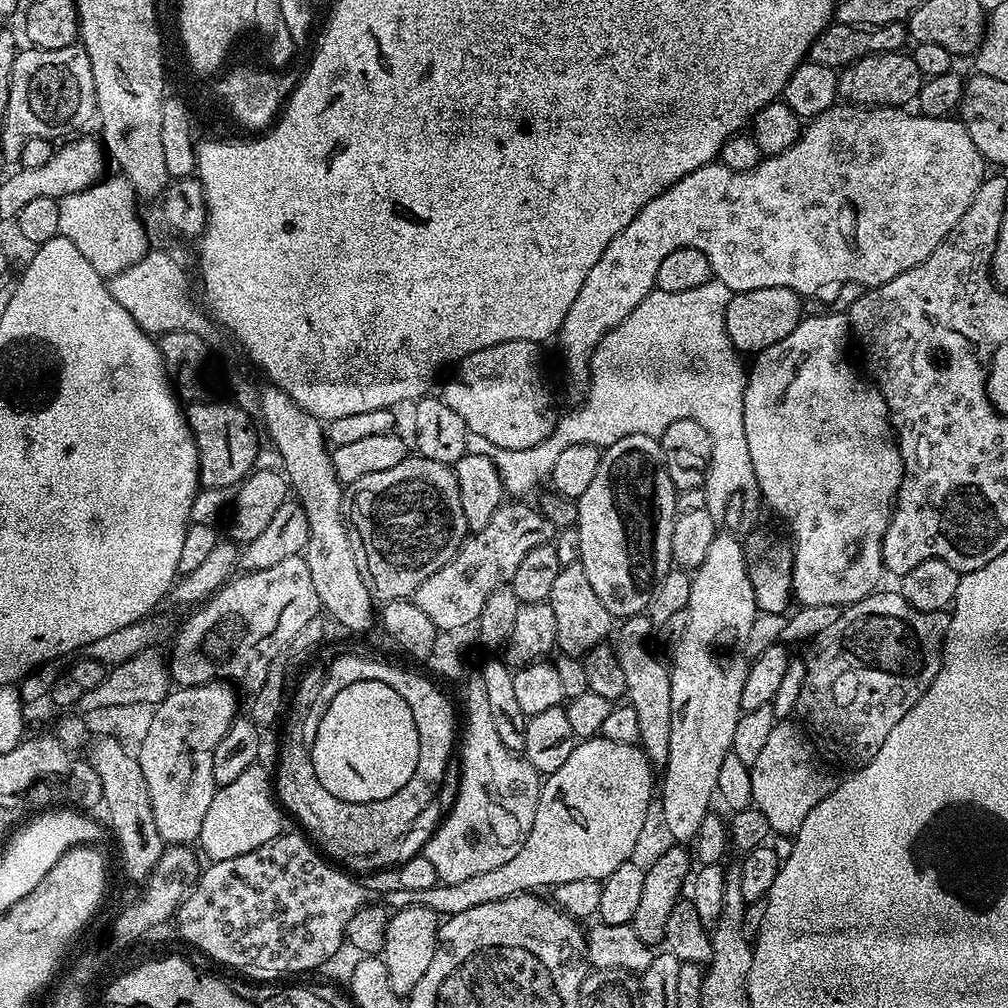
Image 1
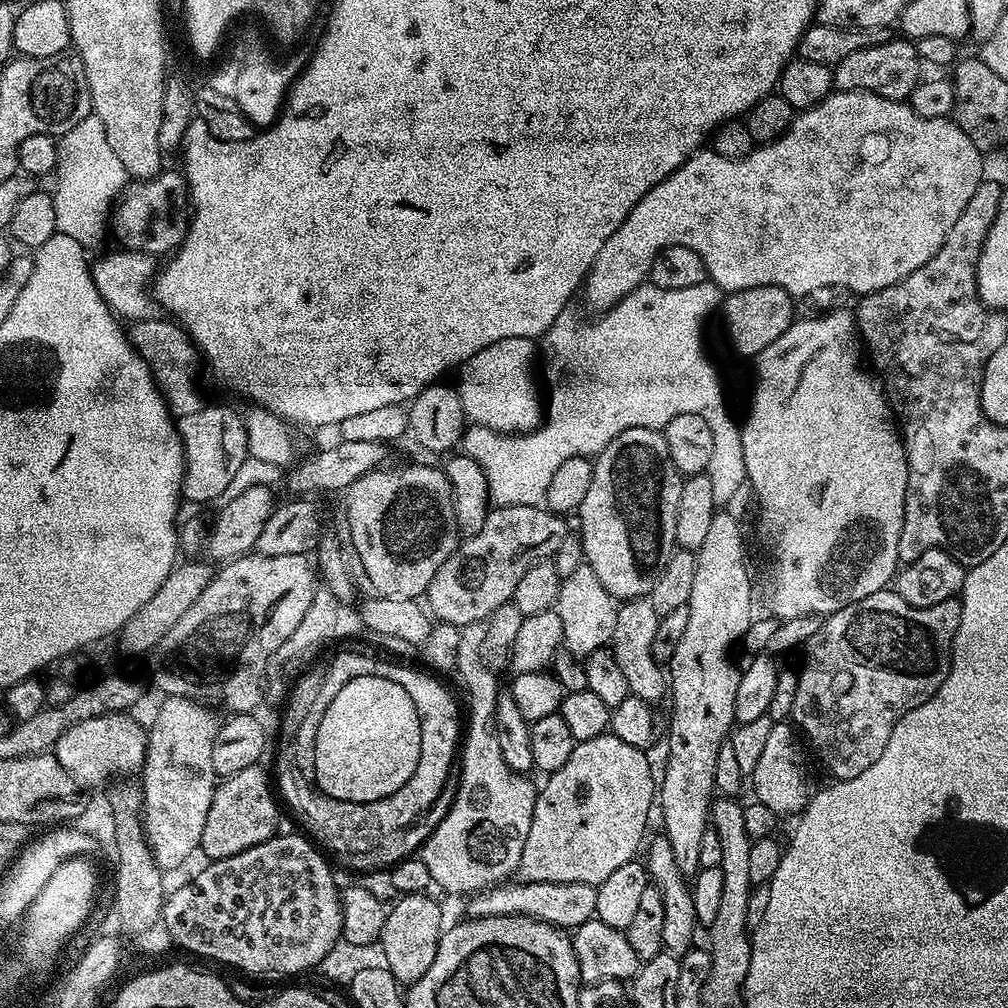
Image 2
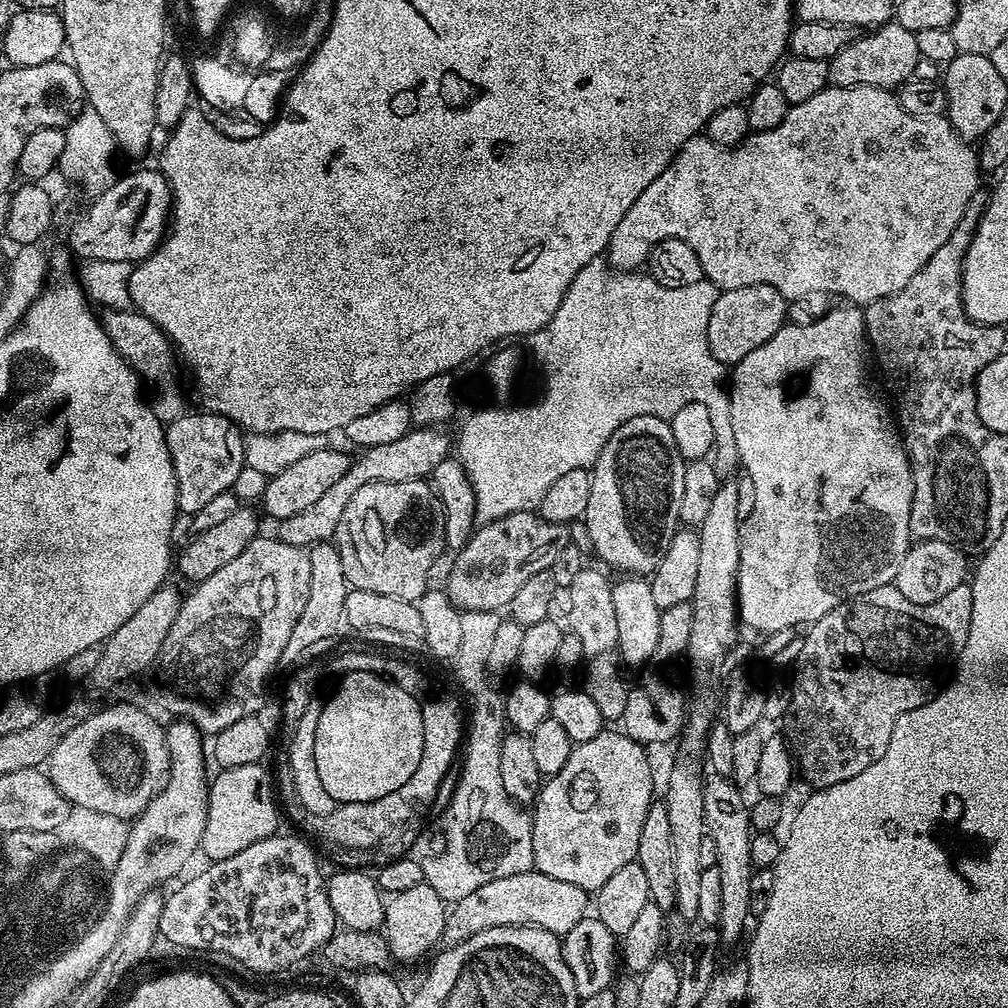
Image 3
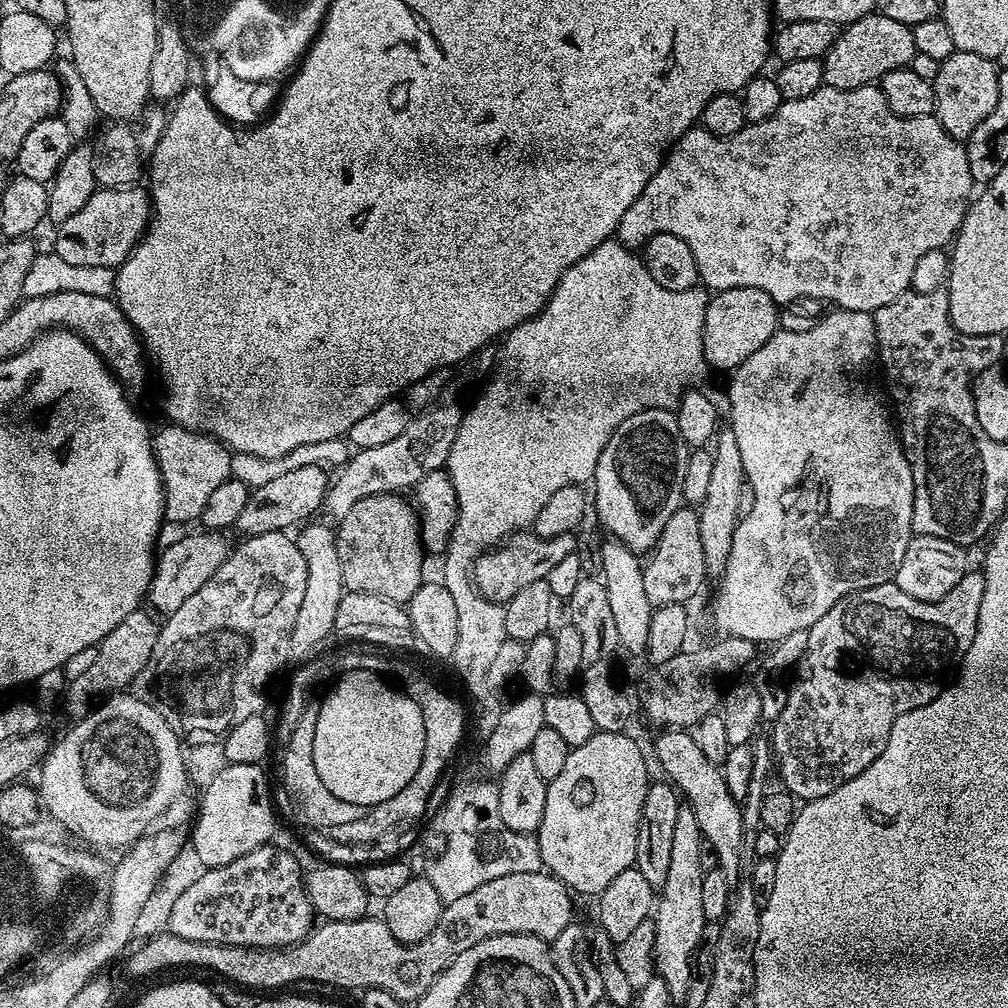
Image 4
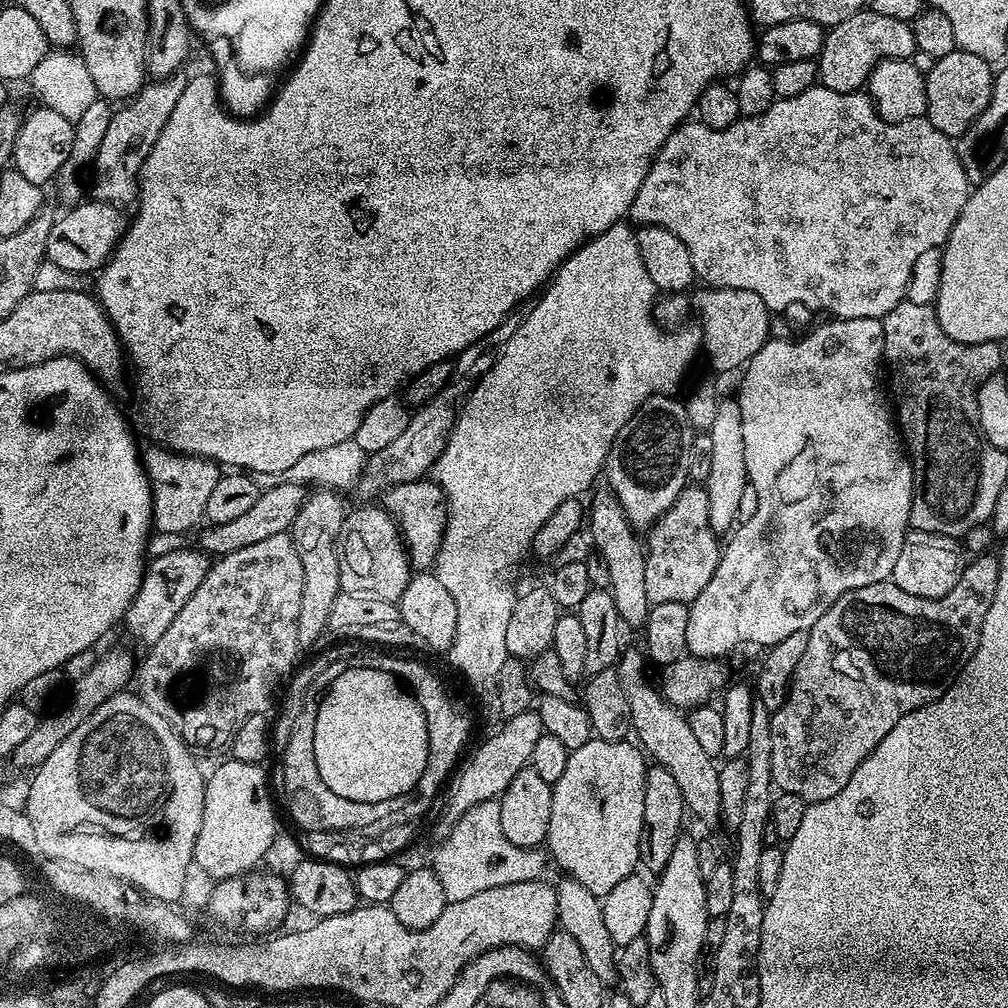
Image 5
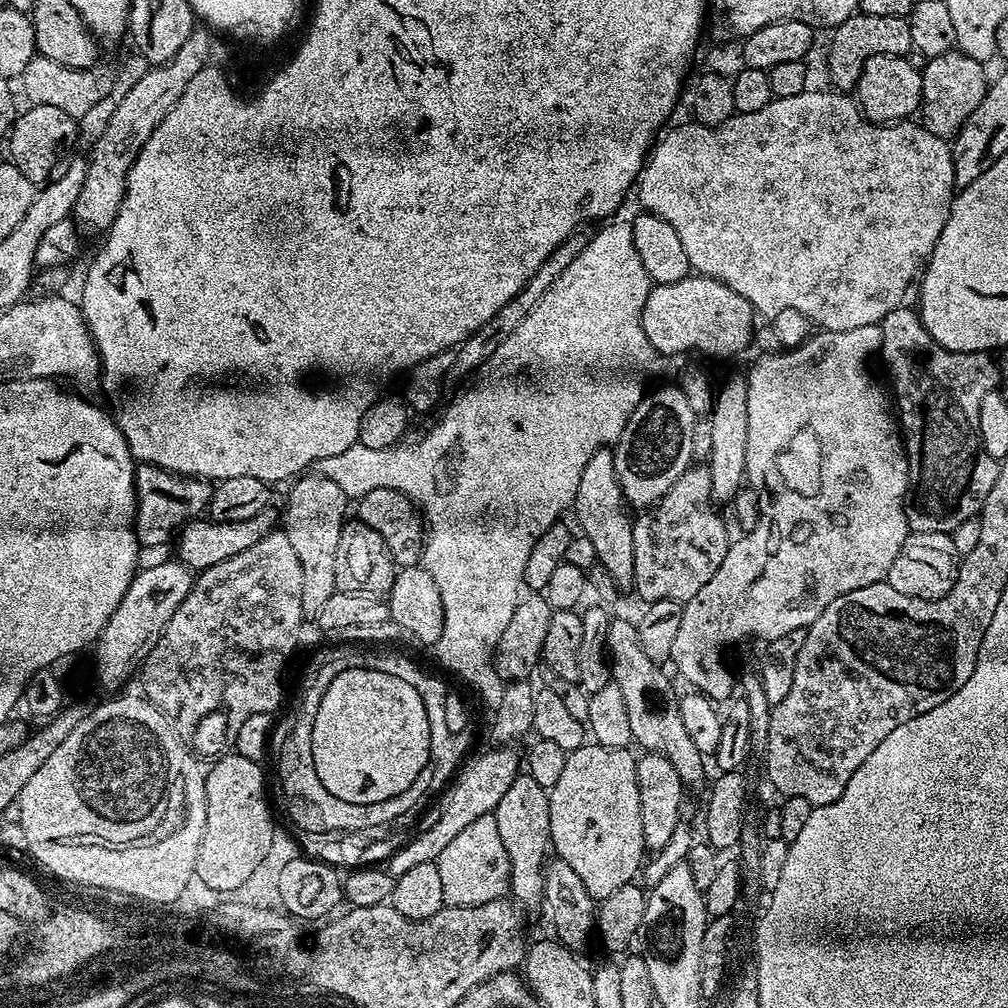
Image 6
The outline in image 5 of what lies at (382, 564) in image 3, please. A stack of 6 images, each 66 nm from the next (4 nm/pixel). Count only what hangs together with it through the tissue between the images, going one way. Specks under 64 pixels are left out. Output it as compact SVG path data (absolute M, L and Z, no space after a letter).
M383 507L356 508L347 513L340 531L340 553L338 554L338 574L340 591L350 594L367 594L369 598L382 598L382 602L396 604L406 590L408 580L414 575L414 569L408 563L408 549L404 547L404 537L400 528L392 520L392 515Z

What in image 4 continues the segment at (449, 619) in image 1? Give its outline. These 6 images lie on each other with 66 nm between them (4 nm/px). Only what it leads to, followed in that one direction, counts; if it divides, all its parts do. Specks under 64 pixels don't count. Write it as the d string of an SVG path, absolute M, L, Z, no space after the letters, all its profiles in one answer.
M517 530L503 544L489 548L483 552L472 565L472 582L480 595L492 600L495 604L505 605L522 586L530 586L530 582L547 580L550 570L562 562L562 558L570 558L576 554L575 535L567 532L558 534L558 538L542 538L532 530Z

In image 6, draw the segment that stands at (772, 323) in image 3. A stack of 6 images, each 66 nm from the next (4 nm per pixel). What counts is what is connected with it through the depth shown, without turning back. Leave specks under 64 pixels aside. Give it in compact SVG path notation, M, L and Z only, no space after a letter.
M690 274L678 282L669 284L657 284L646 298L646 306L642 310L642 330L654 346L657 354L670 356L674 352L682 352L690 348L697 348L708 356L736 356L747 344L751 345L754 340L754 309L752 303L742 294L730 290L722 282L718 282L709 276Z

